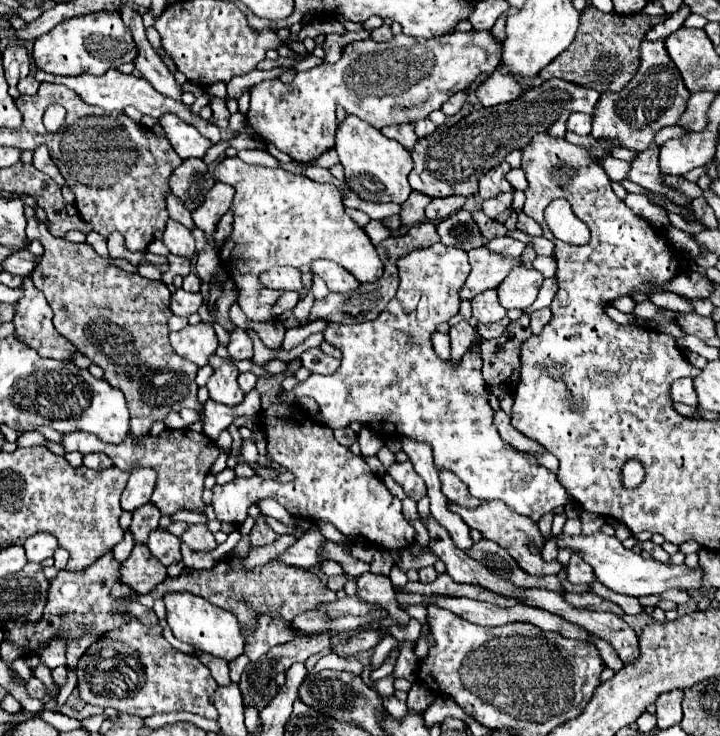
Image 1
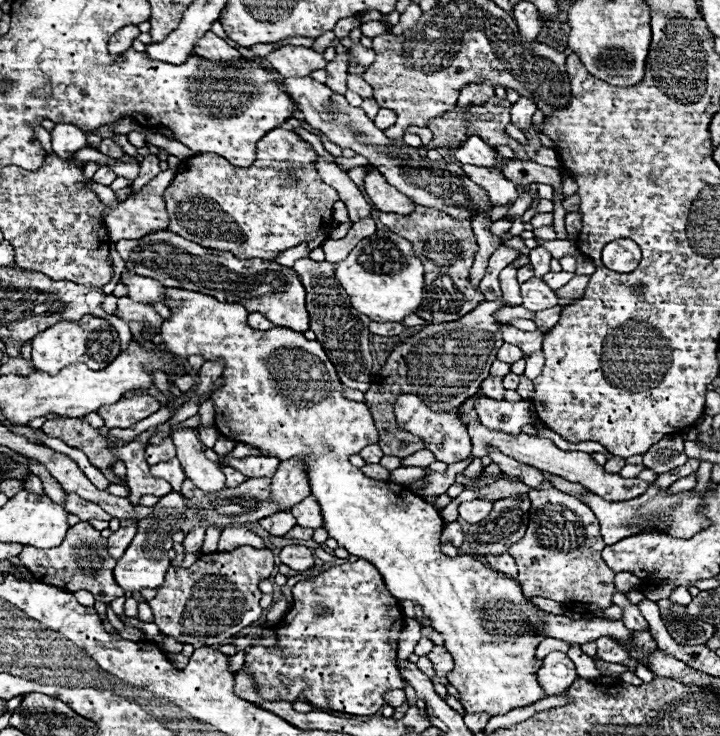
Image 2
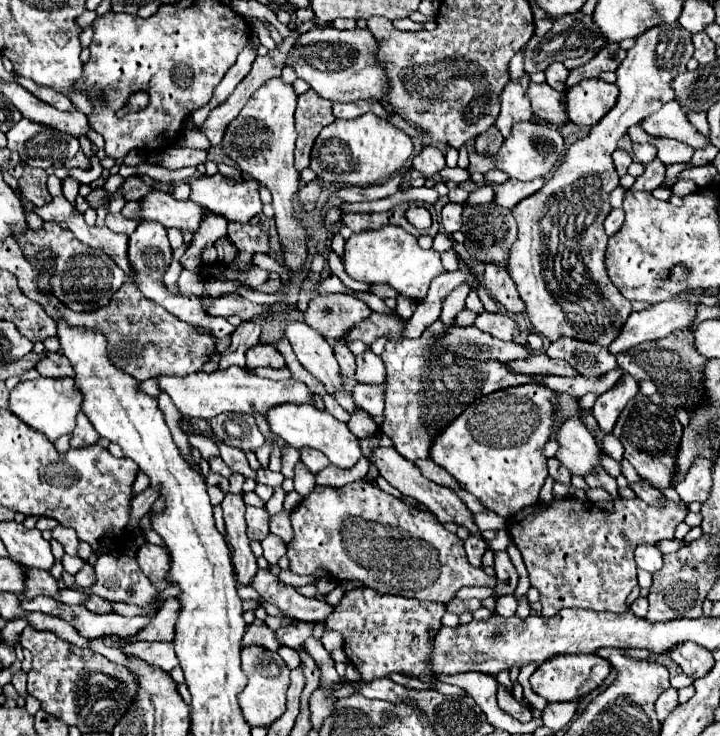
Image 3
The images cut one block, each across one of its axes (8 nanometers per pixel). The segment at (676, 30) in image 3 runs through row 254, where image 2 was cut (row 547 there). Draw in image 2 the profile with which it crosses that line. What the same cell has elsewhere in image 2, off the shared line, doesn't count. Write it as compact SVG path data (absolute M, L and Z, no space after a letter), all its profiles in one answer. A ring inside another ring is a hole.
M556 488L548 490L530 490L528 492L532 500L530 508L530 524L522 540L512 544L508 548L508 554L516 560L518 564L518 580L522 584L522 590L526 596L542 596L550 598L554 602L564 604L572 612L592 612L598 608L608 608L612 606L612 594L616 592L614 588L614 572L604 564L600 552L606 546L602 536L600 536L600 524L596 516L590 512L586 504L582 504L578 498L564 494Z

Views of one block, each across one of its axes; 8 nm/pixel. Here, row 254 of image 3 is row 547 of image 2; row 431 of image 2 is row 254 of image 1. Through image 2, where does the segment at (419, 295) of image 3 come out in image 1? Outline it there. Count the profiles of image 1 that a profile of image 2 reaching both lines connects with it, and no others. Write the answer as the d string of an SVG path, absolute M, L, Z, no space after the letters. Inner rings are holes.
M224 158L214 170L214 178L218 182L230 184L236 190L232 206L230 206L230 212L234 214L232 234L226 238L226 242L218 250L218 256L220 256L222 270L228 274L228 278L238 288L238 304L242 312L252 322L274 320L274 314L272 314L274 302L284 294L282 290L266 288L260 282L260 274L266 272L268 268L274 268L274 266L302 268L302 266L310 266L314 260L324 258L324 260L340 262L340 266L352 272L360 282L374 282L382 276L382 262L370 238L366 236L364 228L354 224L354 220L346 214L342 196L336 186L320 184L306 176L296 176L292 172L286 172L282 168L264 168L264 166L244 164L240 158Z

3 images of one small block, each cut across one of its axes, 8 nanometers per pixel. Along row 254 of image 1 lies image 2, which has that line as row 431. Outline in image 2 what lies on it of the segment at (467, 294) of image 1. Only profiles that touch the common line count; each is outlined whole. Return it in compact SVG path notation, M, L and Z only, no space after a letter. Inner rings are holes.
M480 422L468 424L468 432L472 438L472 454L474 458L482 458L488 454L488 446L498 448L498 452L506 452L506 456L514 456L514 460L534 466L542 472L550 472L556 476L562 476L570 482L582 484L586 490L594 492L596 496L610 500L610 502L622 502L622 500L632 500L636 496L640 496L642 492L646 492L648 482L640 480L640 478L622 478L620 474L610 474L604 470L604 466L596 464L594 458L586 452L564 452L560 450L552 440L548 438L538 438L538 436L528 436L528 434L518 434L518 436L510 436L506 432L494 432L486 426L482 426Z

